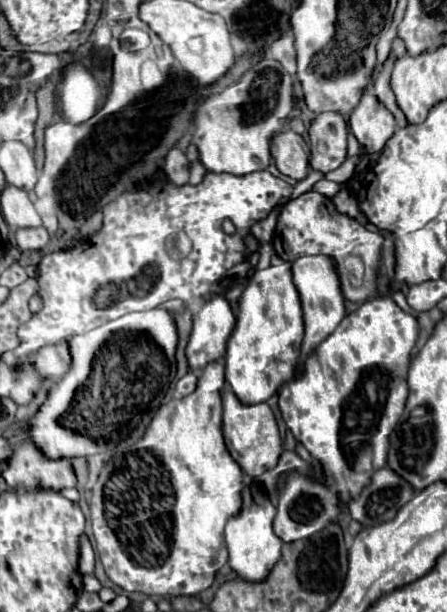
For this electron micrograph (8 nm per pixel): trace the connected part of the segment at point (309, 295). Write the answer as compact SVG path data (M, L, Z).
M329 255L299 257L293 263L293 281L301 295L303 317L305 317L305 339L303 339L303 351L299 361L299 367L301 367L301 363L305 361L305 355L309 355L309 351L313 351L313 347L317 347L317 343L321 343L321 339L325 339L341 323L345 315L345 297L341 291L337 263Z

